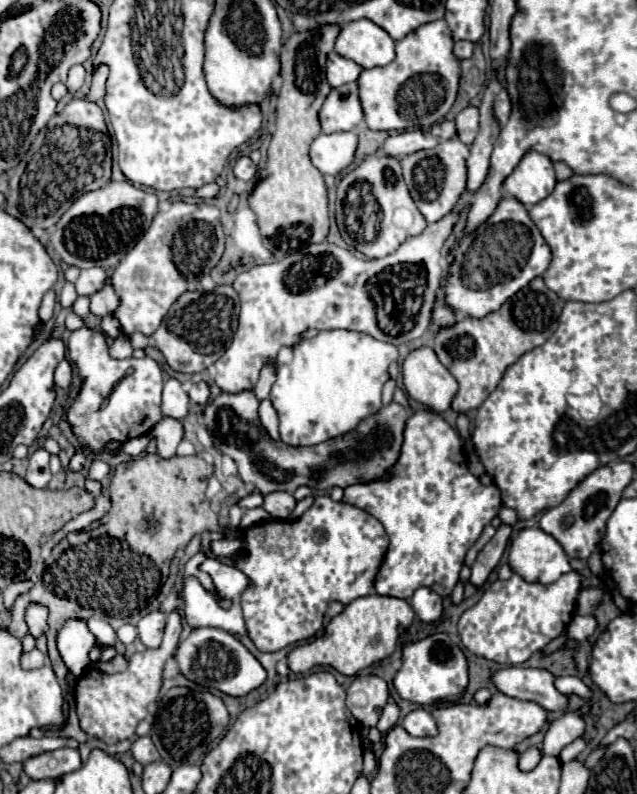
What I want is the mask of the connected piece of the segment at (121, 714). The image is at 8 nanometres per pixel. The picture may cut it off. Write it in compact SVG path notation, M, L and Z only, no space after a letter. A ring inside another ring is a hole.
M175 609L167 615L165 637L159 649L147 649L147 655L135 653L129 659L129 667L123 673L105 675L99 669L89 669L75 685L75 711L81 723L81 729L89 737L97 737L105 743L119 743L123 739L131 739L135 735L135 727L149 713L149 705L157 699L161 689L161 671L169 657L173 657L175 647L179 643L179 635L183 631L183 617Z

